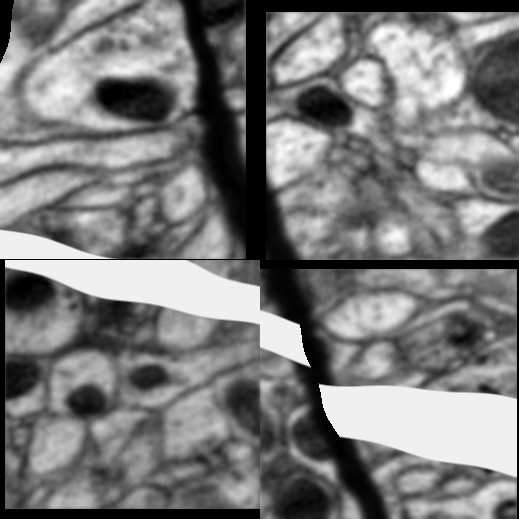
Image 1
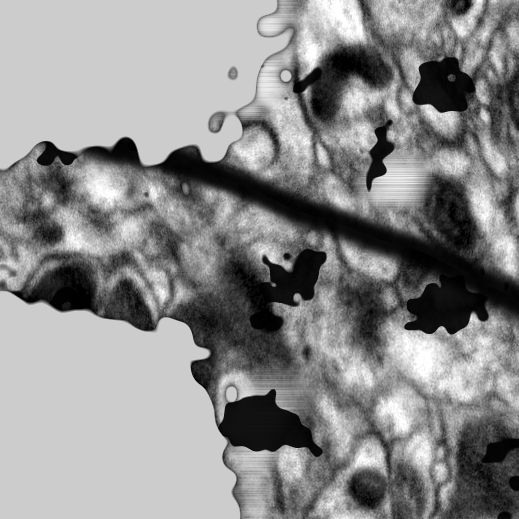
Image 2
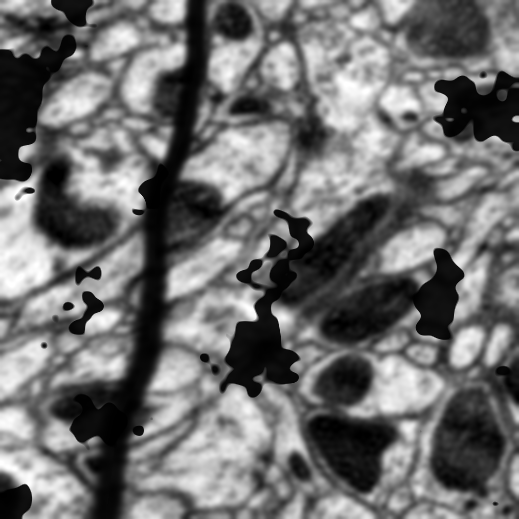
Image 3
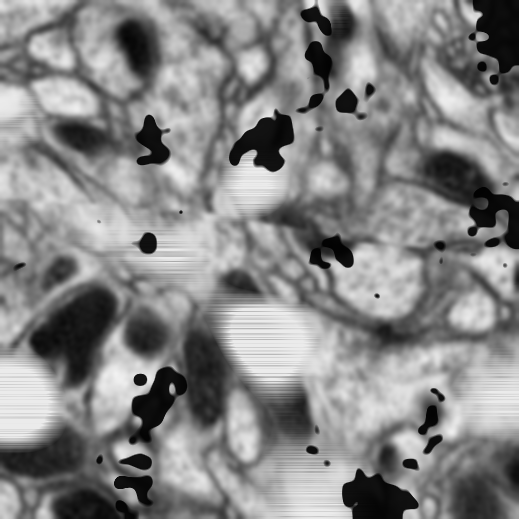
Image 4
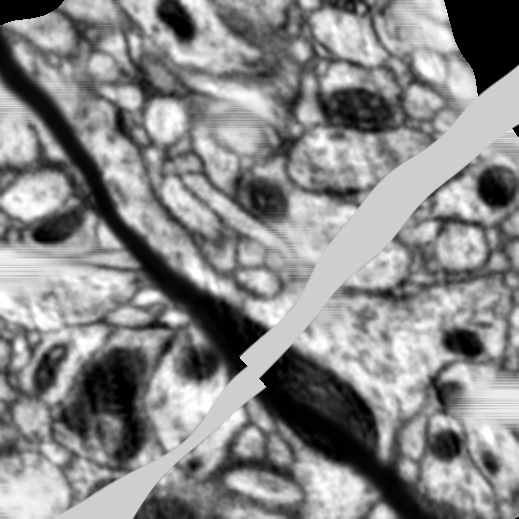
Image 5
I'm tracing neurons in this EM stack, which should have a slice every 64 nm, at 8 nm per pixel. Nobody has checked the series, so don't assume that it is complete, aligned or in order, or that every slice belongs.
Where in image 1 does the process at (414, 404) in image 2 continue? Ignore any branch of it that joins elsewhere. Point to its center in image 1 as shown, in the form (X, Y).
(438, 177)

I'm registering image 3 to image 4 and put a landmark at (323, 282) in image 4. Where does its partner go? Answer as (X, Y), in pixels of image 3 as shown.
(254, 199)

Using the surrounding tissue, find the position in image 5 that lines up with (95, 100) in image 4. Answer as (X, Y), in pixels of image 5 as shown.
(67, 177)

